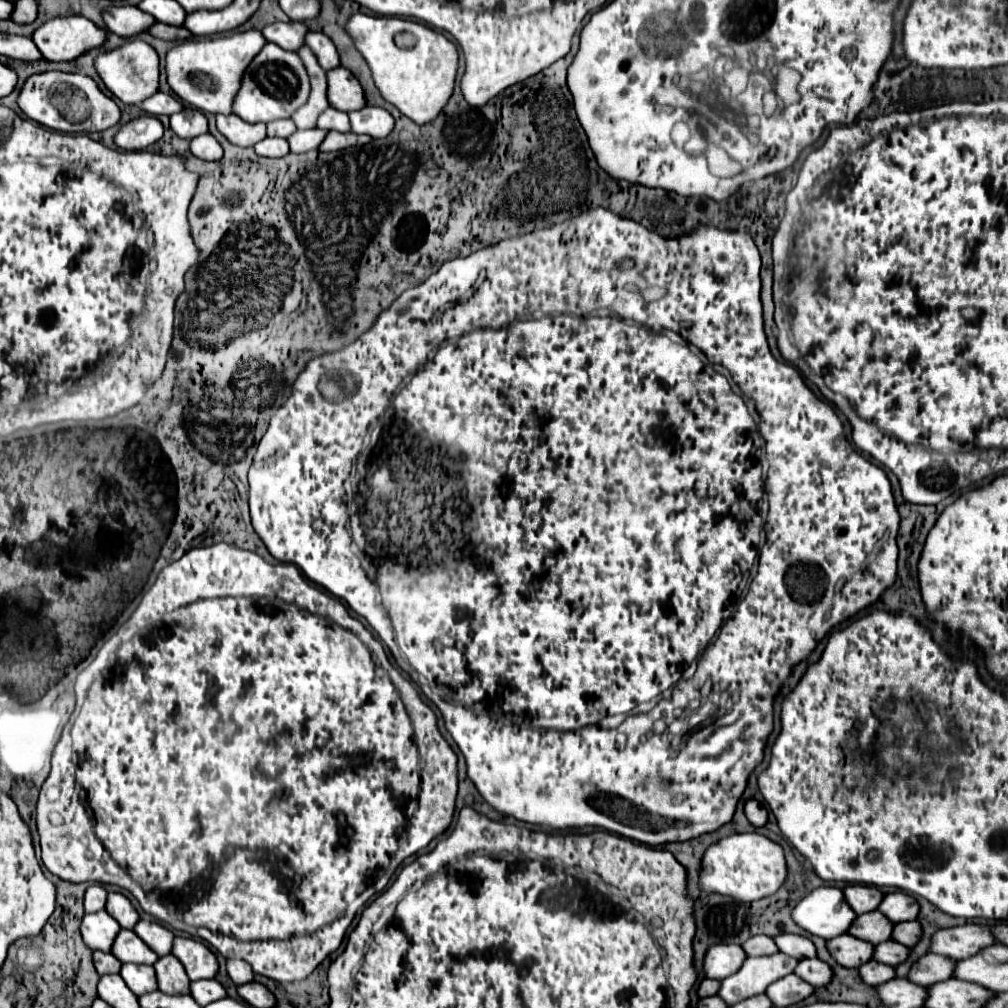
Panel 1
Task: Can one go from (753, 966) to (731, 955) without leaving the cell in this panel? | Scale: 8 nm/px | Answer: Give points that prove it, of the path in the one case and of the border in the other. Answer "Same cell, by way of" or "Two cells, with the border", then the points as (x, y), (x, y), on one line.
Two cells, with the border (720, 981), (739, 971), (747, 956)

